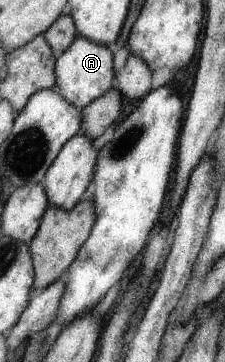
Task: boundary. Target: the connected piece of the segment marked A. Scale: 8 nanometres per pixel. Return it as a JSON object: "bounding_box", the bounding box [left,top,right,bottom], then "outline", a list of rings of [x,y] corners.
{"bounding_box":[55,34,114,110],"outline":[[[78,34],[73,44],[63,53],[57,54],[56,59],[57,82],[55,88],[67,98],[67,101],[74,103],[82,110],[112,88],[114,66],[112,66],[112,52],[108,45],[94,42],[92,39]]]}

